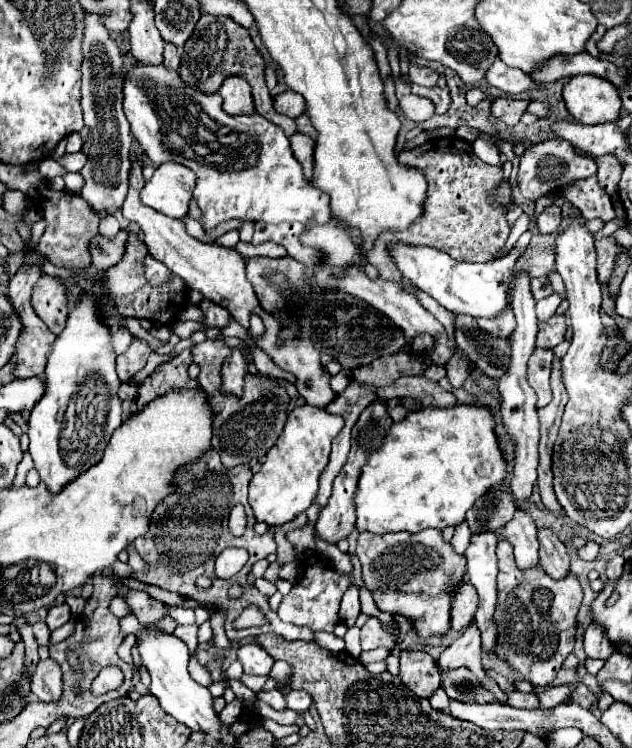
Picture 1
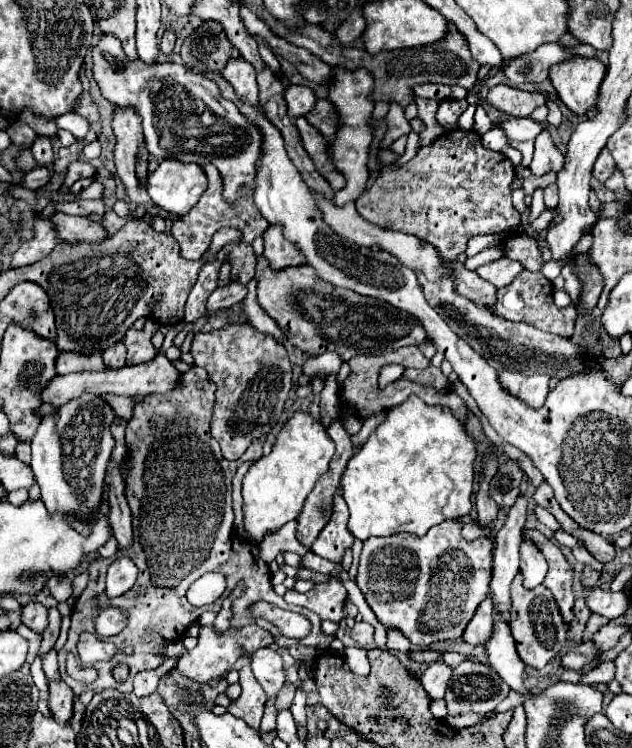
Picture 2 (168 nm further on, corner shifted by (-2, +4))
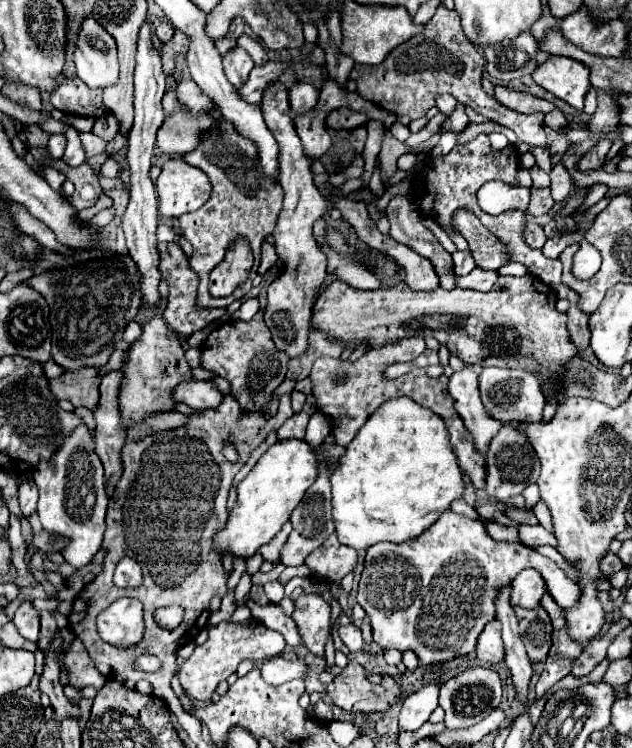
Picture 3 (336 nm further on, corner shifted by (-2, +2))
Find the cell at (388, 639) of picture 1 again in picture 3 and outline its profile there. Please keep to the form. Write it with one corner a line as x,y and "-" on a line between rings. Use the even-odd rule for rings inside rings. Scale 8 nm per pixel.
358,625
340,627
340,629
338,629
338,635
340,635
340,639
344,641
344,645
346,645
350,651
362,651
362,647
364,647
364,637
362,637
362,631
360,631

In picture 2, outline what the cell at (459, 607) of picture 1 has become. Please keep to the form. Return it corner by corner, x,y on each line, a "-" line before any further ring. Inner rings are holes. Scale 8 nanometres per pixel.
486,599
482,601
482,605
478,607
478,613
474,615
474,619
470,621
470,625
466,627
466,633
462,635
462,639
470,645
484,645
494,631
494,615
492,615
492,601

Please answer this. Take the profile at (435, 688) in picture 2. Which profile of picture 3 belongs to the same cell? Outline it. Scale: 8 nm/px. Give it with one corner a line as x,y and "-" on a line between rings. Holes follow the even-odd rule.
424,683
416,693
408,695
400,711
400,731
420,729
438,707
438,693
440,689
436,683

